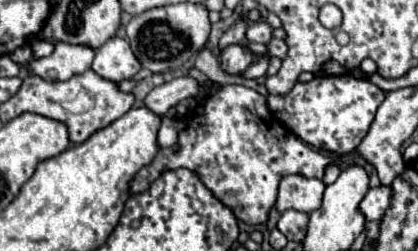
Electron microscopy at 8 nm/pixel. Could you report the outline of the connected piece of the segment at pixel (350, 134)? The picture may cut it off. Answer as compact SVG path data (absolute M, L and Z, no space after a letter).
M326 75L314 77L308 83L298 81L286 97L270 95L268 109L304 143L342 155L356 149L366 137L382 101L384 91L366 79L354 79L352 75Z

